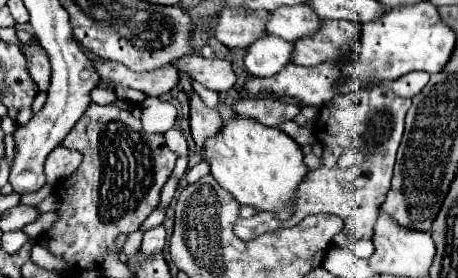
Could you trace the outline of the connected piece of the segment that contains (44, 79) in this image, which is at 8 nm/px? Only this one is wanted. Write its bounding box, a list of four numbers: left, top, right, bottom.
[22,39,50,91]

